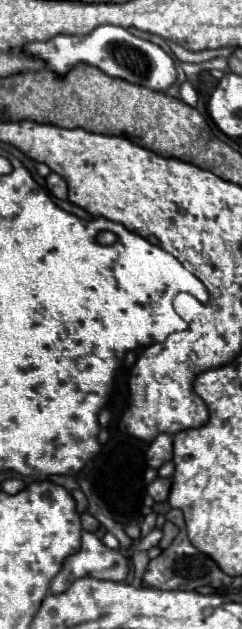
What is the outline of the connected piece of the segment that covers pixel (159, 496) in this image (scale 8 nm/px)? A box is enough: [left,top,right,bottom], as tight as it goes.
[148,478,170,502]

